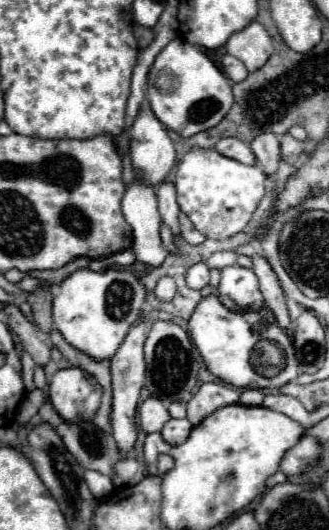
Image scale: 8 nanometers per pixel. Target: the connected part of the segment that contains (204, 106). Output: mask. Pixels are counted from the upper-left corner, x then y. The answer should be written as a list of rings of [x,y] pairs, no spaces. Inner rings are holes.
[[[174,38],[156,56],[154,68],[150,68],[146,98],[154,116],[164,126],[180,136],[194,136],[214,128],[228,114],[232,108],[232,86],[200,48]]]

